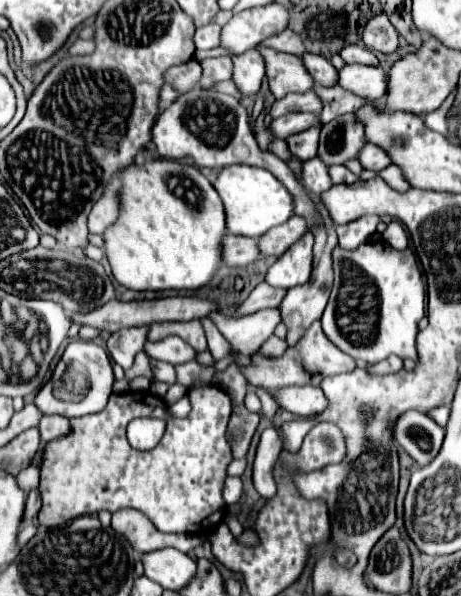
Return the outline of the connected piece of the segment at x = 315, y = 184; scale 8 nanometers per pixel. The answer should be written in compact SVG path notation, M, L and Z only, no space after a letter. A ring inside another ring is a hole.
M311 158L311 160L303 162L303 182L315 194L321 194L333 186L331 176L327 174L327 168L329 166L321 158Z

